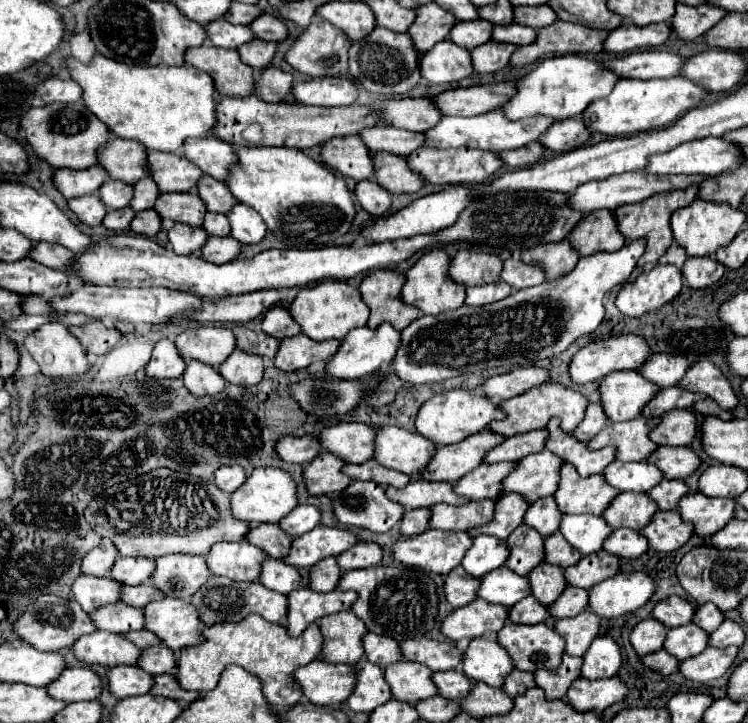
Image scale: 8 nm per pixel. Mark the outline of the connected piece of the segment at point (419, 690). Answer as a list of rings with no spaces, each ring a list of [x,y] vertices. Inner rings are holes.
[[[400,661],[384,669],[386,681],[392,685],[394,699],[418,703],[422,699],[438,695],[438,687],[432,681],[432,669],[422,663]]]

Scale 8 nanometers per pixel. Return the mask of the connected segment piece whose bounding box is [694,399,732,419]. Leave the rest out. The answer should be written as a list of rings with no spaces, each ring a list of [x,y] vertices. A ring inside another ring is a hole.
[[[712,399],[698,401],[698,403],[694,405],[694,411],[696,411],[696,413],[702,413],[702,415],[716,415],[716,417],[720,417],[720,419],[732,419],[732,413],[720,409],[718,403],[712,401]]]

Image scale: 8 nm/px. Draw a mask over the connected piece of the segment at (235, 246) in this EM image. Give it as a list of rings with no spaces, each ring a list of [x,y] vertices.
[[[210,237],[204,243],[202,249],[202,257],[210,263],[222,265],[222,263],[230,263],[232,259],[236,259],[242,253],[242,243],[236,241],[234,237]]]

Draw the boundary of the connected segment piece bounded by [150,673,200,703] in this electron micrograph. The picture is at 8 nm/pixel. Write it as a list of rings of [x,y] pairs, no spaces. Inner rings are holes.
[[[164,673],[164,675],[158,675],[156,677],[156,685],[152,687],[150,693],[156,693],[156,695],[164,695],[164,697],[172,697],[176,701],[196,701],[200,697],[200,693],[196,691],[186,691],[186,689],[180,689],[180,683],[176,679],[176,675],[170,675],[170,673]]]

